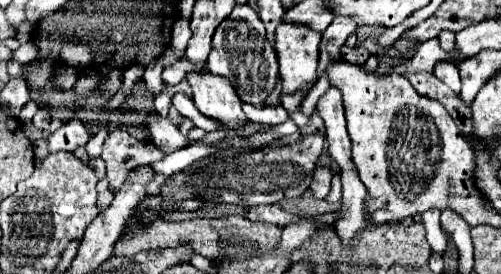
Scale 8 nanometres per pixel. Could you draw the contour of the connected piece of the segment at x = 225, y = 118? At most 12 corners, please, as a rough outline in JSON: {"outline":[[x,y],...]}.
{"outline":[[188,74],[200,114],[236,130],[248,122],[226,78]]}

